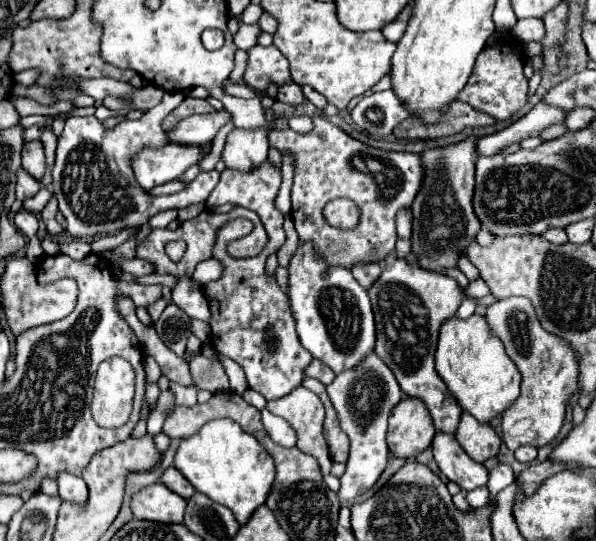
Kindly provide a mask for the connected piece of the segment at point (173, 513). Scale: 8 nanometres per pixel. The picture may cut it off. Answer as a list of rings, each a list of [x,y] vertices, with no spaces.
[[[156,482],[136,492],[130,500],[130,508],[134,518],[164,522],[164,524],[172,524],[172,522],[178,524],[182,522],[186,500],[182,496],[176,496],[164,484]]]

